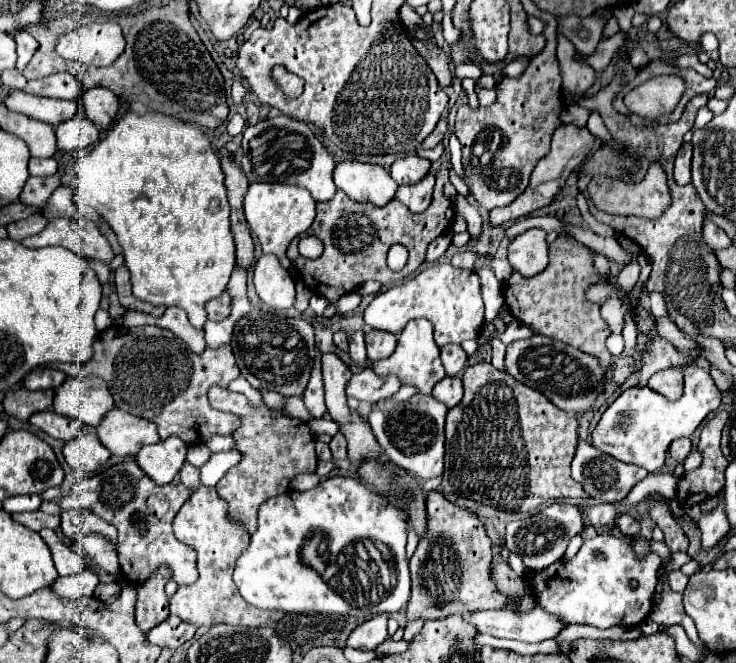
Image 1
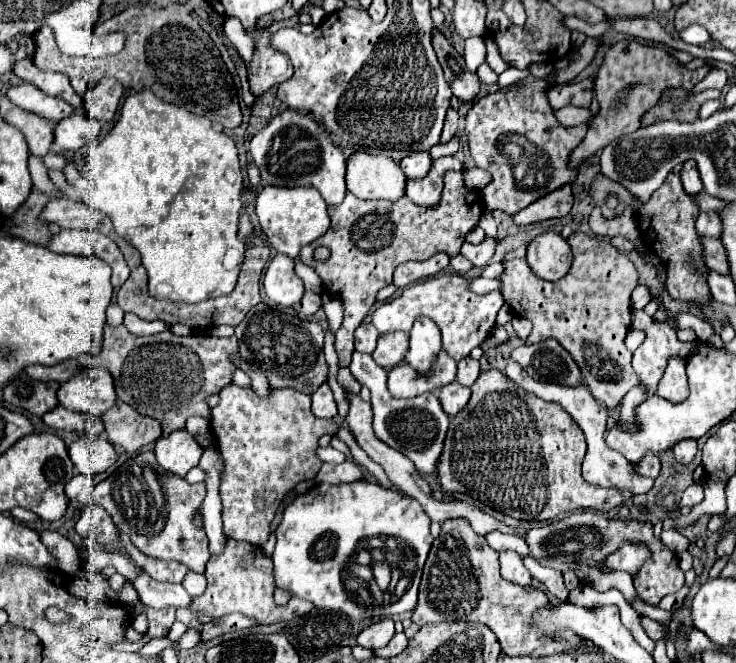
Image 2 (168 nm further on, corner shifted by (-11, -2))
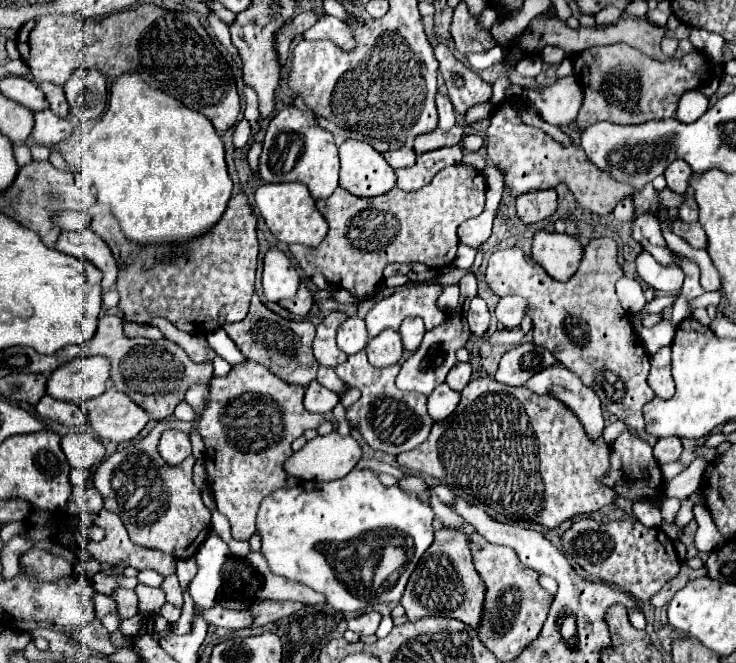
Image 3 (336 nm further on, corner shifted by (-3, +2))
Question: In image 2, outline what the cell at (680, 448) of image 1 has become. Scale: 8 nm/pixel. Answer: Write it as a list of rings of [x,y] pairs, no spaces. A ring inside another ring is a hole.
[[[680,440],[680,442],[674,444],[672,452],[674,452],[676,462],[680,462],[680,464],[690,464],[692,458],[696,456],[696,440]]]

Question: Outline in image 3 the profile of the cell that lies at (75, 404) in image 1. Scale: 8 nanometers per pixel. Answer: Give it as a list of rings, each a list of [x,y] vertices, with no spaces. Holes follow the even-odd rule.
[[[102,356],[74,358],[52,372],[46,384],[46,392],[52,398],[82,404],[106,390],[110,364]]]

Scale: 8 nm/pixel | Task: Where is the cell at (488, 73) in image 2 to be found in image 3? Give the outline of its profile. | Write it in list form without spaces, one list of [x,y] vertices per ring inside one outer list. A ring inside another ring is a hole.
[[[460,2],[454,8],[454,20],[452,20],[450,34],[456,44],[456,50],[464,56],[470,52],[486,52],[496,46],[494,38],[490,36],[490,30],[476,28],[476,18],[468,14],[464,2]]]

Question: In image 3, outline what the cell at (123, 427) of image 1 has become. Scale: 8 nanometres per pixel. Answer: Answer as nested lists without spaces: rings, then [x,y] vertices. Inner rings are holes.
[[[114,388],[94,400],[88,400],[86,410],[94,434],[116,444],[134,440],[150,420],[144,408]]]

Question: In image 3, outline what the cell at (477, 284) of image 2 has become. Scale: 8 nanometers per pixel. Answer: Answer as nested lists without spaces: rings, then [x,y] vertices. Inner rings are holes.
[[[452,284],[452,286],[446,286],[444,292],[440,294],[438,306],[444,308],[444,312],[450,312],[458,306],[458,300],[460,300],[460,288],[458,288],[458,284]]]

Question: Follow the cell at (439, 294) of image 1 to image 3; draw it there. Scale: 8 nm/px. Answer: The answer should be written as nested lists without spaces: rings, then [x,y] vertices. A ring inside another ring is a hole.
[[[440,282],[412,284],[412,286],[402,286],[394,294],[390,294],[390,296],[374,302],[374,306],[366,314],[366,328],[368,328],[370,338],[378,336],[386,328],[398,330],[400,324],[402,324],[402,320],[408,318],[408,316],[420,316],[424,320],[424,324],[426,324],[426,330],[432,330],[432,328],[444,324],[448,320],[448,316],[438,306],[438,296],[442,294],[442,290],[444,290],[444,284],[440,284]]]

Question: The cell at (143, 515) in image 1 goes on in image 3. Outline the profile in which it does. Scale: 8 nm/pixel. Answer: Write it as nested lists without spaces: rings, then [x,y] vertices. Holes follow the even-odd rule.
[[[174,420],[158,422],[146,438],[104,460],[94,474],[94,488],[102,494],[104,508],[122,518],[134,544],[186,560],[198,552],[210,532],[210,510],[204,506],[200,490],[192,482],[194,458],[186,458],[180,466],[168,466],[158,454],[158,438],[162,430],[172,426],[170,422]]]

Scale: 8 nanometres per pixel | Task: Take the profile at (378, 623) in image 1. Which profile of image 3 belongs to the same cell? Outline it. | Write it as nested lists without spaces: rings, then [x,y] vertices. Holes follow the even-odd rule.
[[[366,612],[354,620],[348,622],[348,630],[356,632],[356,634],[374,634],[378,630],[382,616],[378,612]]]

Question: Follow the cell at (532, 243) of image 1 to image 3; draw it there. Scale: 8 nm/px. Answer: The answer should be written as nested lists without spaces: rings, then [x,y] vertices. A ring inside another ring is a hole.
[[[536,232],[532,240],[532,260],[540,264],[552,278],[568,280],[582,258],[582,244],[568,234]]]

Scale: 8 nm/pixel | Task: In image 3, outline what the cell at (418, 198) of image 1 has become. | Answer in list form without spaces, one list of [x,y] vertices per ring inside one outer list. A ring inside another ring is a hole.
[[[460,146],[438,148],[432,152],[426,152],[422,156],[418,156],[418,160],[412,168],[398,168],[396,170],[398,188],[408,190],[408,192],[416,192],[416,190],[424,188],[436,176],[436,172],[440,172],[446,166],[460,164],[460,162],[462,162],[462,148]]]

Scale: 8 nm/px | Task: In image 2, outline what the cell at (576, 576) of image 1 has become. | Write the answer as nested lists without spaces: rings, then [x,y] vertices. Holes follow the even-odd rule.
[[[624,544],[618,552],[608,556],[606,566],[610,570],[626,570],[634,576],[638,572],[640,564],[644,564],[644,560],[648,560],[648,556],[650,556],[650,552],[642,544]]]

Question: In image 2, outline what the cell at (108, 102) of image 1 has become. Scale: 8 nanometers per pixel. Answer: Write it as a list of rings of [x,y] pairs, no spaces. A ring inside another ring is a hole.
[[[102,78],[96,86],[88,88],[82,96],[88,118],[110,122],[118,110],[118,102],[124,94],[122,84],[116,78]]]

